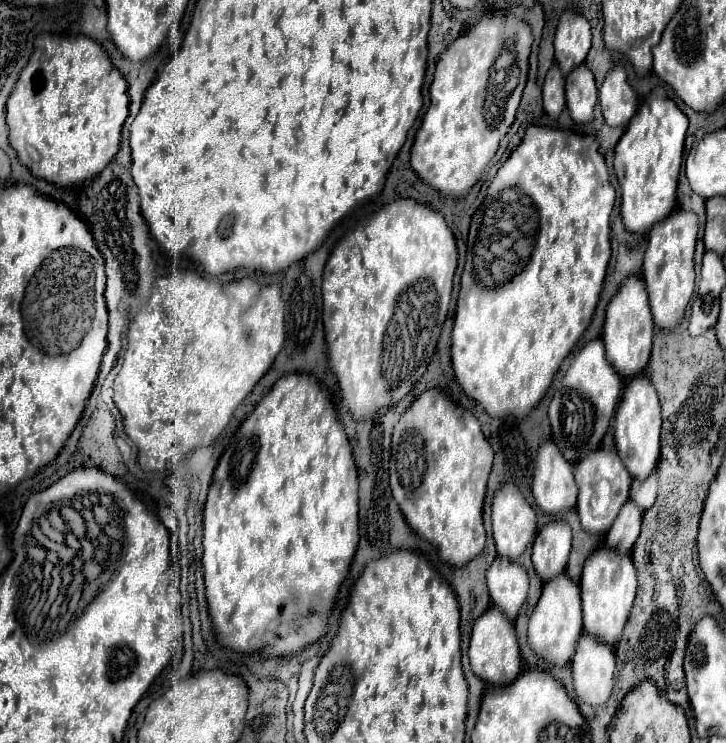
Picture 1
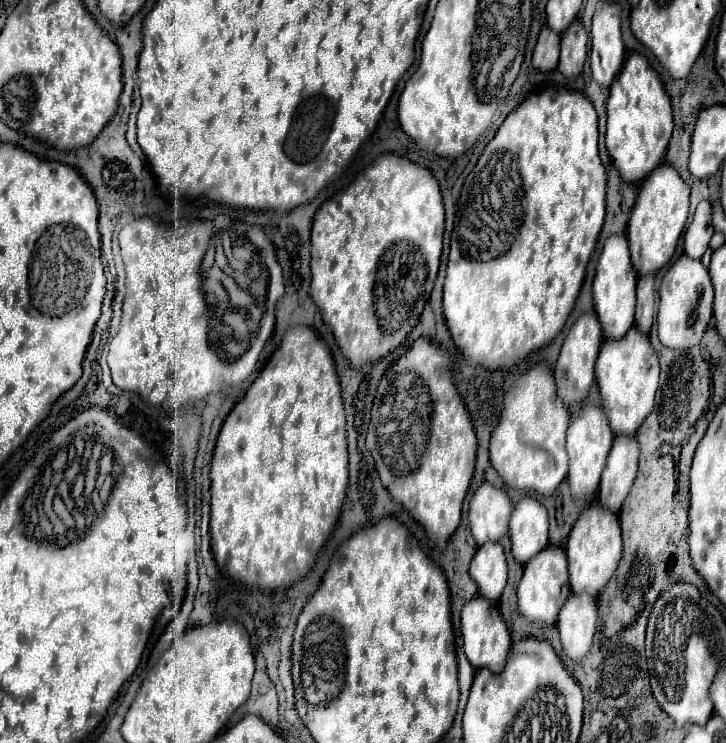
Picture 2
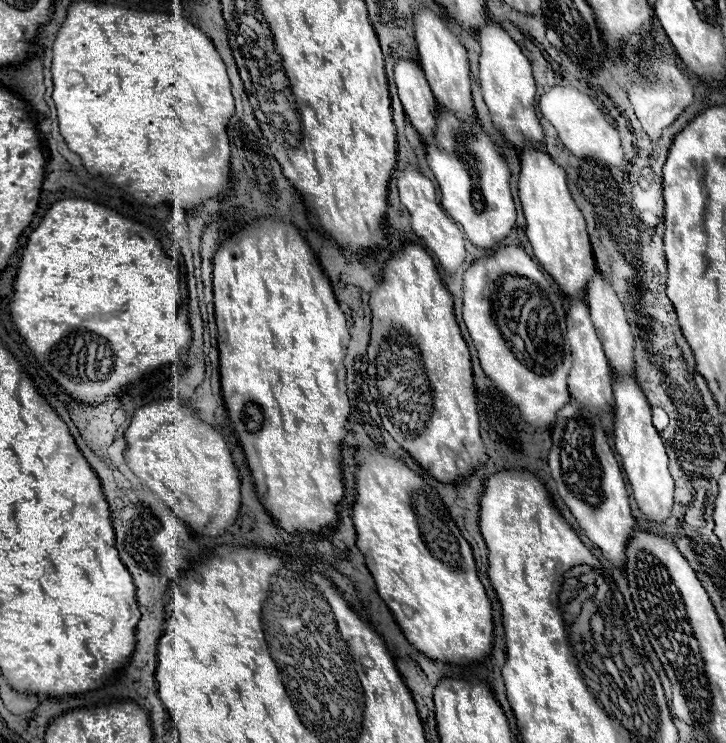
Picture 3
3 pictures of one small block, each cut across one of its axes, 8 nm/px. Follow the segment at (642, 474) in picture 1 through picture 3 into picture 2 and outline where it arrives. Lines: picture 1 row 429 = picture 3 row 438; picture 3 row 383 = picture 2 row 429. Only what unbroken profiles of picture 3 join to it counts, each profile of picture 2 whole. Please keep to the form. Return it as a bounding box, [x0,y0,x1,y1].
[596,326,660,434]

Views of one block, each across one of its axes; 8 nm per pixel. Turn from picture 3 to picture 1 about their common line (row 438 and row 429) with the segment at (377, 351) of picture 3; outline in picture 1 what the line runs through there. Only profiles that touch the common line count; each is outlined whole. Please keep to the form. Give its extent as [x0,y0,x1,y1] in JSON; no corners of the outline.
[390,390,492,566]

